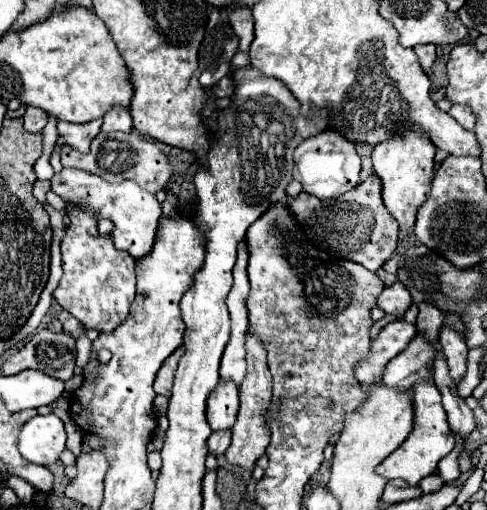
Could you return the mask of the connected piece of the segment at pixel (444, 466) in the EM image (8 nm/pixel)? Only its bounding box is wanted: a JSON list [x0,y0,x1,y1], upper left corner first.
[438,432,461,483]

